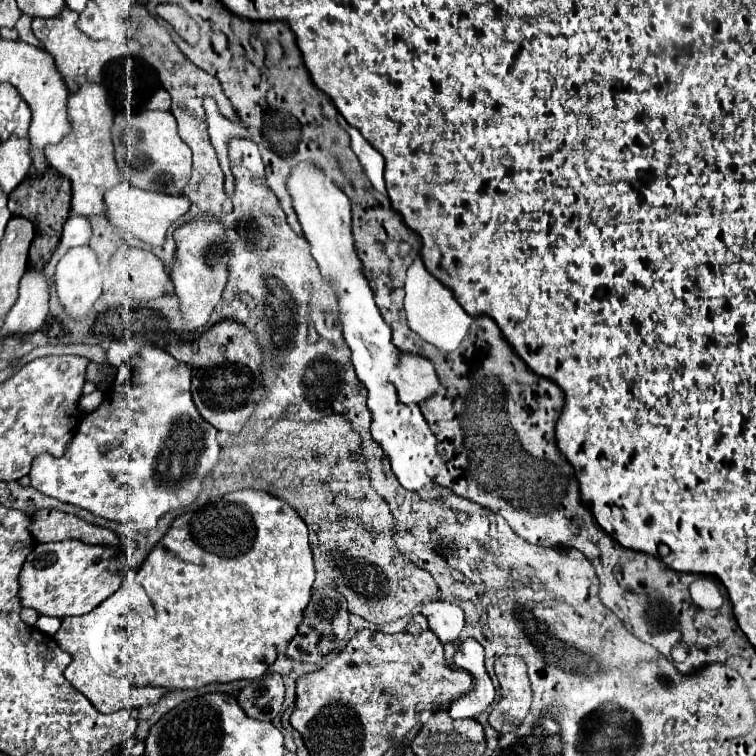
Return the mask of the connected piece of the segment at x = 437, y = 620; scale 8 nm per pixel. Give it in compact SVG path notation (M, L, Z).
M436 600L424 604L420 612L426 616L430 630L440 638L440 642L454 642L464 628L464 612L456 604Z

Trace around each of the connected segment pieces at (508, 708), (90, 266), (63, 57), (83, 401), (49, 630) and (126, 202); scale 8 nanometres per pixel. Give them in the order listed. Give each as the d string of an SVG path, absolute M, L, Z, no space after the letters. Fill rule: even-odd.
M500 656L494 664L502 694L488 722L498 734L514 732L526 718L532 704L532 690L526 674L526 664L520 656Z
M90 246L72 248L60 258L60 262L56 264L56 272L54 272L54 288L56 288L58 302L66 310L68 318L82 320L92 312L94 302L102 294L102 268L100 268L96 254L90 250Z
M62 10L60 16L56 18L34 18L32 20L32 30L34 30L34 36L42 42L44 50L52 54L66 86L70 92L76 92L80 88L78 84L78 78L80 76L86 76L90 82L96 82L100 84L102 82L102 70L104 70L104 64L110 62L112 58L118 58L122 56L126 50L124 48L116 48L116 44L110 44L110 42L96 42L92 38L88 38L80 28L78 28L78 12L72 12L72 10Z
M94 390L92 394L84 394L84 396L78 400L78 408L80 408L84 414L88 414L88 412L96 410L96 408L100 406L100 402L102 402L102 392L100 392L100 390Z
M40 616L38 618L38 622L36 622L36 628L38 630L42 630L44 634L50 634L50 636L54 636L56 634L56 630L60 628L60 618L52 618L52 616Z
M122 182L120 188L116 188L114 198L108 198L108 192L104 194L106 208L110 212L108 220L118 226L122 232L132 234L134 238L150 244L150 246L162 246L166 230L182 218L190 210L190 200L186 196L170 196L170 194L160 194L160 192L146 192L140 188L130 186L128 182Z

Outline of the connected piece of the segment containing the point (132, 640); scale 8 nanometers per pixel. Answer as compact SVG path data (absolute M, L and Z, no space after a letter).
M238 490L226 494L218 502L204 504L192 512L186 512L174 520L164 538L150 550L142 568L134 578L134 596L132 596L132 616L126 626L114 628L102 646L102 660L108 672L118 678L126 678L132 686L160 686L166 690L194 690L214 682L234 682L244 678L262 676L270 664L274 664L278 652L276 646L290 642L298 634L298 624L302 622L302 612L310 602L310 590L314 582L314 562L308 546L308 530L304 520L296 514L294 508L260 490Z

